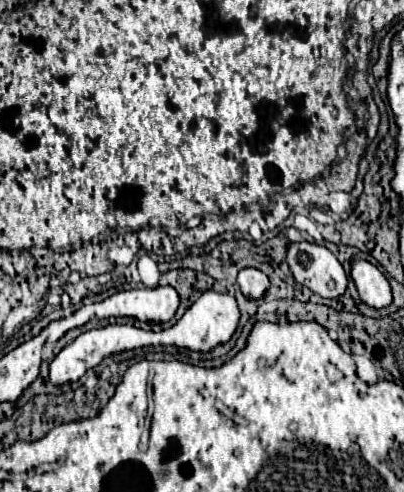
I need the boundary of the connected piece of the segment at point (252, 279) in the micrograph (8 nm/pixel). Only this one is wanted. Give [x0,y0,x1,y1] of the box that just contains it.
[237,267,269,299]

